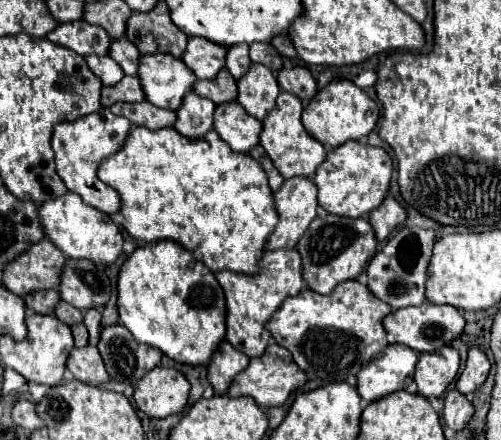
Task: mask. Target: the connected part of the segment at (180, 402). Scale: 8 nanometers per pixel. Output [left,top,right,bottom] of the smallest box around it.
[135,366,191,418]

